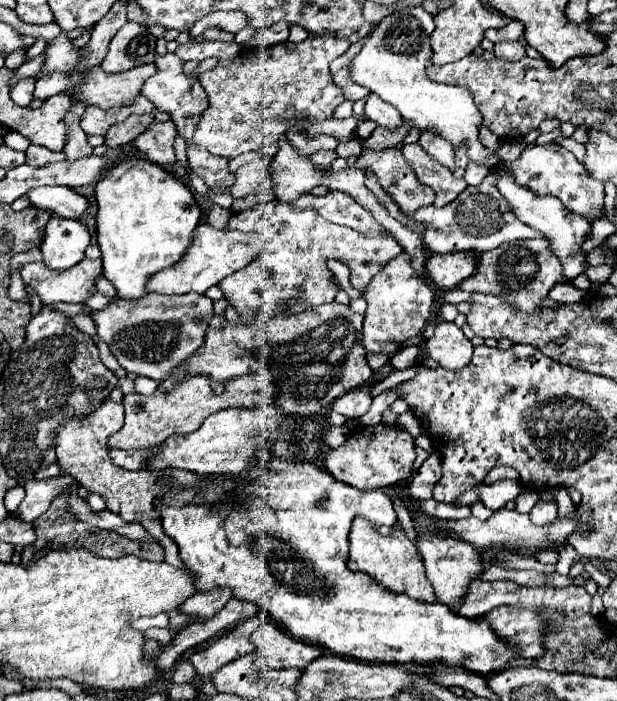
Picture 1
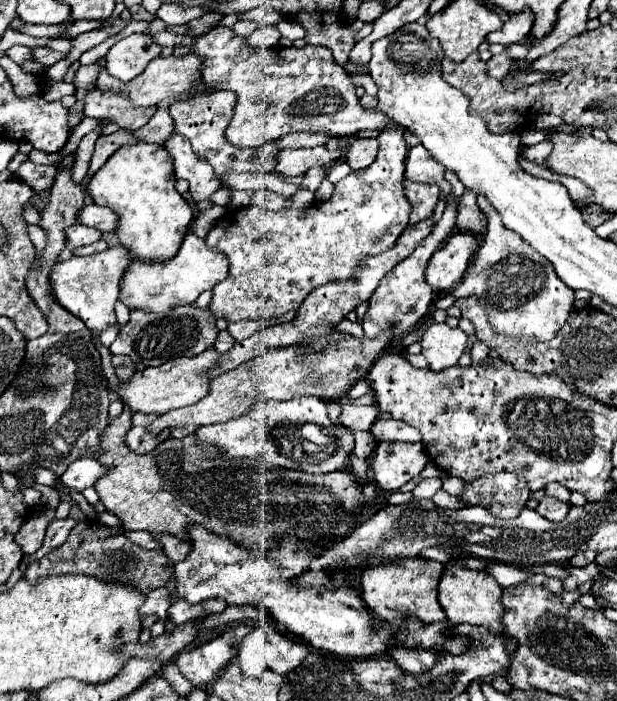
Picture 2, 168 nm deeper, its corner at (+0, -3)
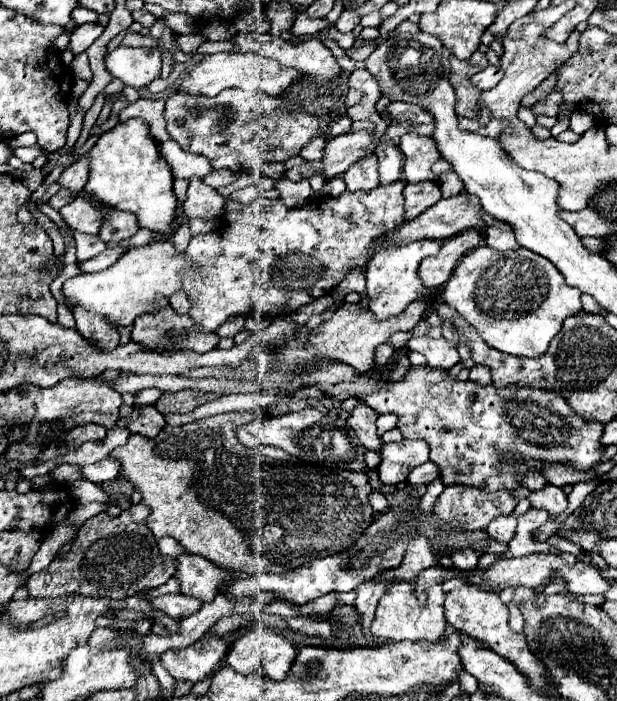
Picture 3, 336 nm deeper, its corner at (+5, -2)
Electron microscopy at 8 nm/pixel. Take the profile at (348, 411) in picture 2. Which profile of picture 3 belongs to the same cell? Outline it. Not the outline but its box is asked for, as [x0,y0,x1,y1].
[348,402,382,450]

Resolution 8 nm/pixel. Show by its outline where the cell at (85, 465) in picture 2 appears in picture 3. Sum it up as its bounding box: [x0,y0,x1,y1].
[82,456,120,482]

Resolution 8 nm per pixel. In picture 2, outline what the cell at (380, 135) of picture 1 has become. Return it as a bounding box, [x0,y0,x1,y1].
[347,139,379,171]

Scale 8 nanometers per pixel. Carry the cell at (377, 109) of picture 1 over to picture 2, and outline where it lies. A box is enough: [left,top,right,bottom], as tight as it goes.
[205,127,411,321]

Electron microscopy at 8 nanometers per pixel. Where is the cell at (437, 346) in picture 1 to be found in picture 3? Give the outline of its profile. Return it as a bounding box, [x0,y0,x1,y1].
[408,336,460,370]

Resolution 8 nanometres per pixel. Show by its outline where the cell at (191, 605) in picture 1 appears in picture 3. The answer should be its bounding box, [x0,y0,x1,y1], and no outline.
[150,594,202,618]

